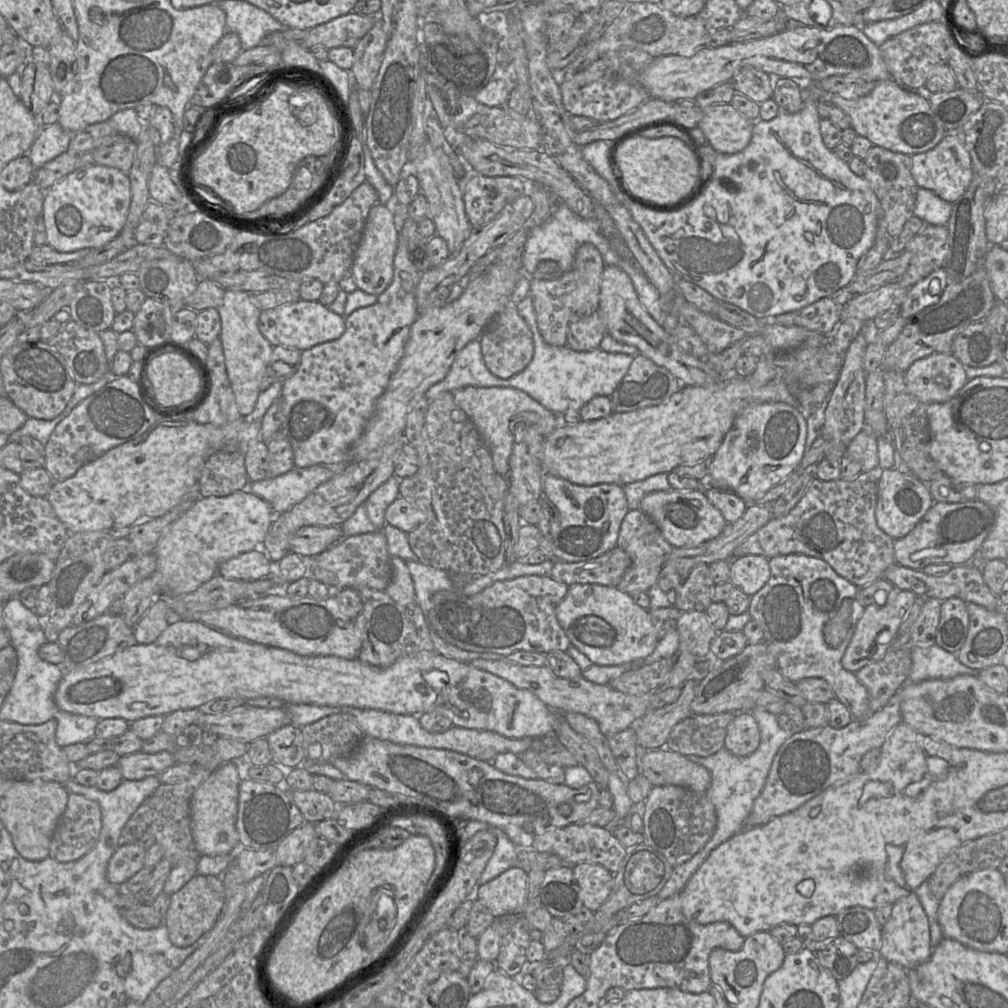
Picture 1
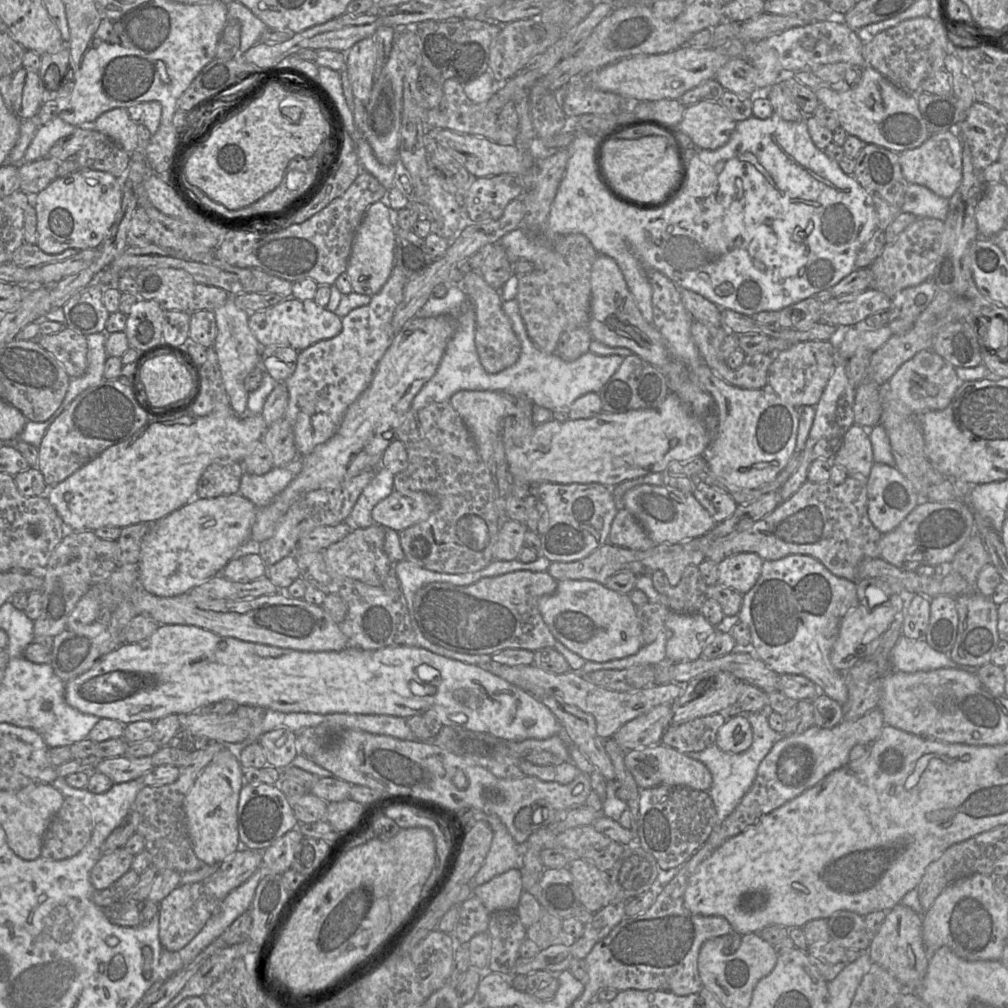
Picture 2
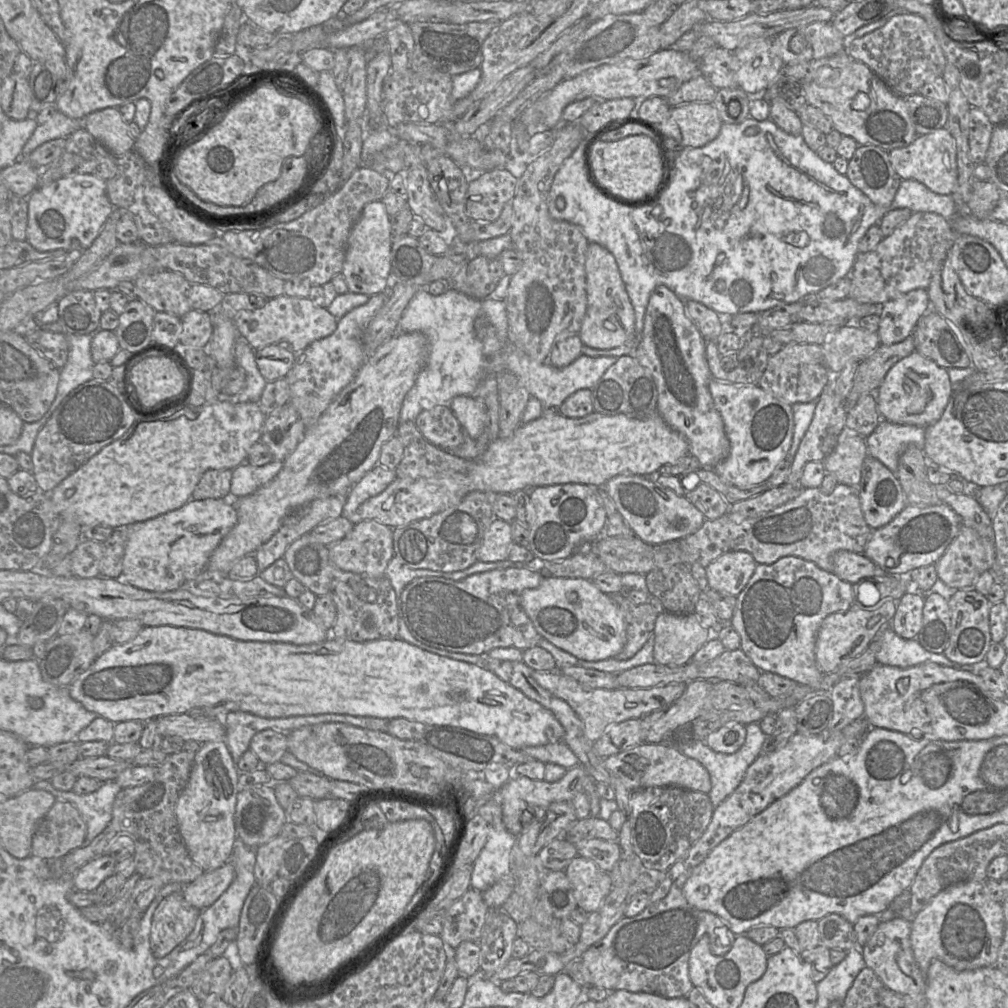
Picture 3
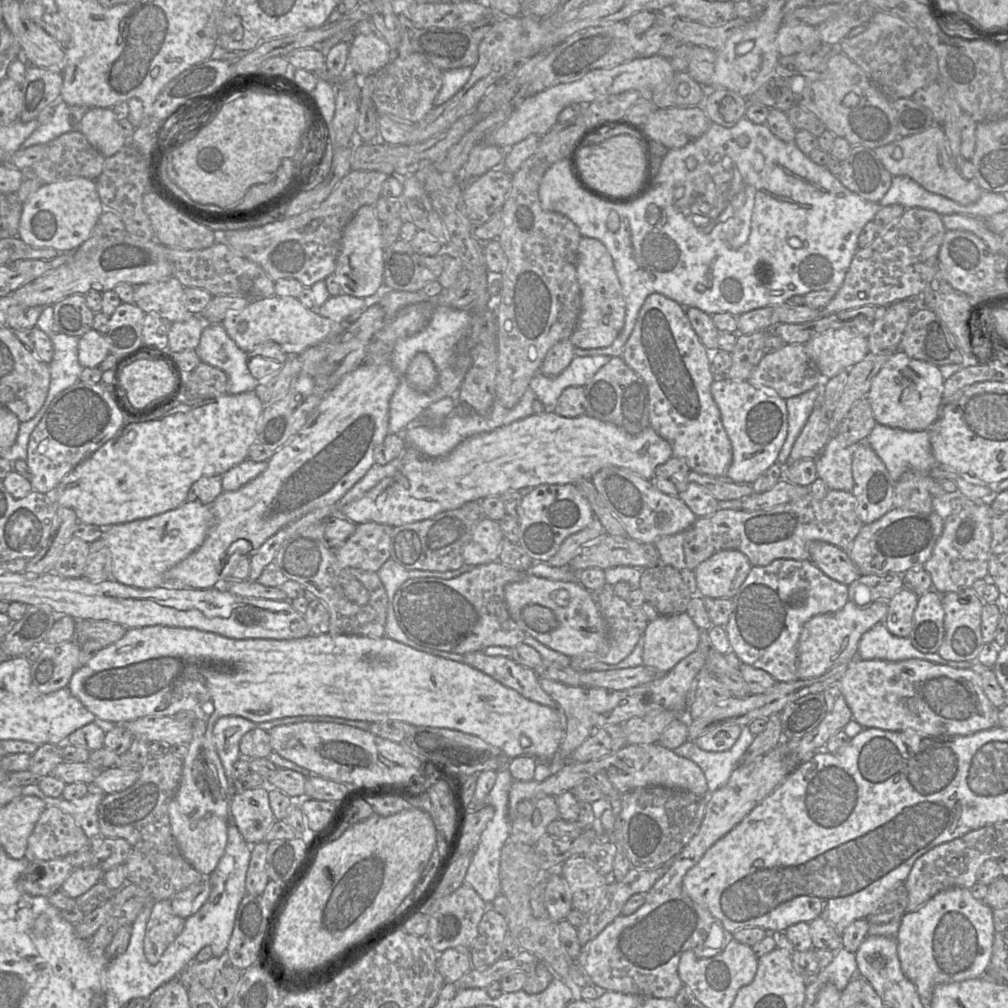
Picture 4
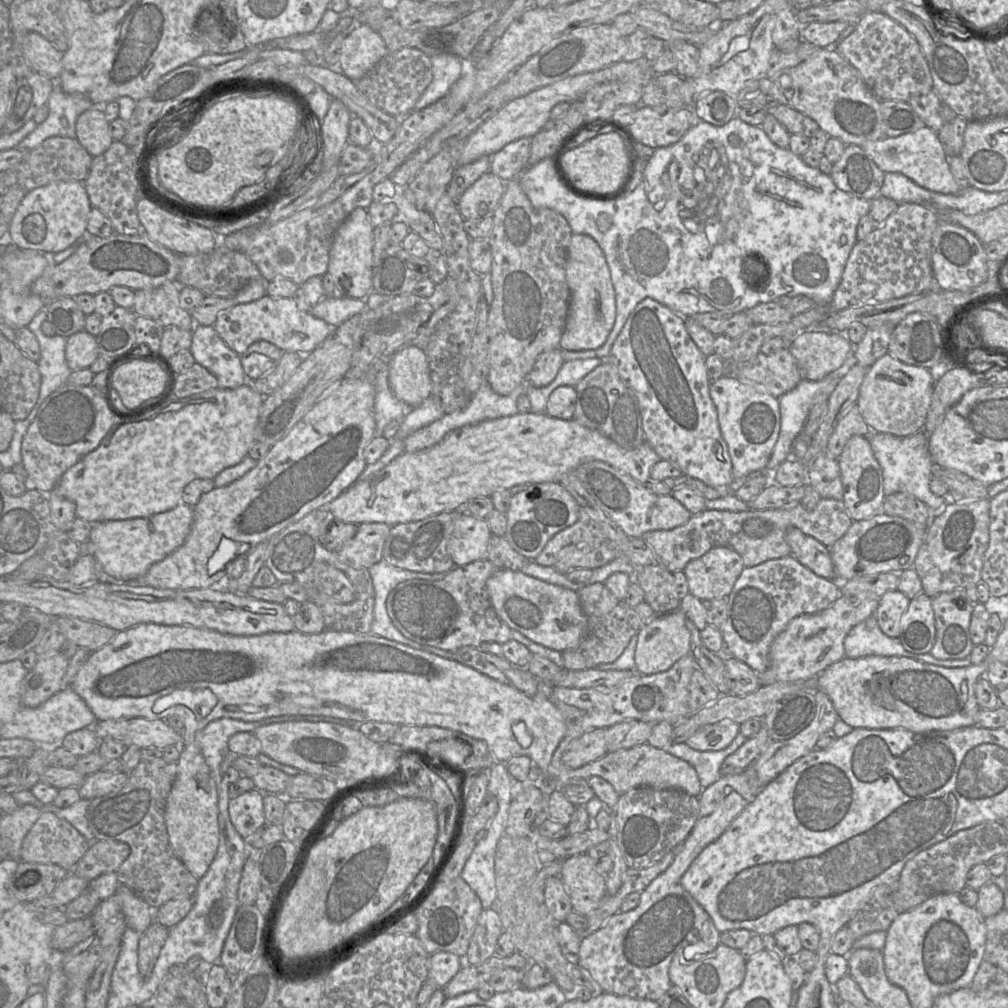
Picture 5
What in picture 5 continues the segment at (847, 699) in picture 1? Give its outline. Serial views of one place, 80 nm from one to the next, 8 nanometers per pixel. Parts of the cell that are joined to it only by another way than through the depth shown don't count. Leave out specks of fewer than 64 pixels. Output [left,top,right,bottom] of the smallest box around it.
[719,555,840,674]

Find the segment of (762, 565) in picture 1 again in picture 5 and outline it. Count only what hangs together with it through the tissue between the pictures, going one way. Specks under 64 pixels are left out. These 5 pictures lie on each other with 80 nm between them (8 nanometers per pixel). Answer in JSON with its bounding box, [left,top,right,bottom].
[683,547,745,601]

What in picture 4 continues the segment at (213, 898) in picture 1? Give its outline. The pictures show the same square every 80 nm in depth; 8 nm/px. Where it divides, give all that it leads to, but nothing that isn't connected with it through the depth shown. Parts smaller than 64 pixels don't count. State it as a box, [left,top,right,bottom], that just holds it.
[143,900,185,964]

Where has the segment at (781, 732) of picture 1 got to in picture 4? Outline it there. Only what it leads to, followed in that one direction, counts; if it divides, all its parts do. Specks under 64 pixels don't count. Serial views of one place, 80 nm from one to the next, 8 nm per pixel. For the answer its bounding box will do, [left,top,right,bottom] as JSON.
[673,726,754,793]

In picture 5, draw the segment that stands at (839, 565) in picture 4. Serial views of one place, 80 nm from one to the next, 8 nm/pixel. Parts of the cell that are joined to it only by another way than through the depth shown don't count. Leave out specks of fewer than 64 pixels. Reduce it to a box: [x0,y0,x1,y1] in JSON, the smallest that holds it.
[786,528,842,582]

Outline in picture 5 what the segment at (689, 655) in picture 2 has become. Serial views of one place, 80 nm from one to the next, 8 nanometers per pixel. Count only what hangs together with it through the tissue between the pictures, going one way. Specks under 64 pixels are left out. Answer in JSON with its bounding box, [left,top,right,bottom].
[635,610,691,675]

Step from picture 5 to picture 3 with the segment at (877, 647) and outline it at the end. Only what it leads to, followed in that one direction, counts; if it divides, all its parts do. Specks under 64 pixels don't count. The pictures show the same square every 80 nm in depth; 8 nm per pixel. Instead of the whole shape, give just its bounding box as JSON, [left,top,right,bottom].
[874,626,957,670]

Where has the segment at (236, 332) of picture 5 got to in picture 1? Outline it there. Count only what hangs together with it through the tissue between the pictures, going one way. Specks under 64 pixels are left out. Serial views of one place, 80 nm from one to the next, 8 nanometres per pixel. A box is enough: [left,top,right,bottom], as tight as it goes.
[259,299,346,352]

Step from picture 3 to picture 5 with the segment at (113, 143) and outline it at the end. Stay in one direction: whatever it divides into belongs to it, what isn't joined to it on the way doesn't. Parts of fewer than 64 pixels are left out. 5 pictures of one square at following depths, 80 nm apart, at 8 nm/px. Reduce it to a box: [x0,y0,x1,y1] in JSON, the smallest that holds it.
[76,106,114,157]

